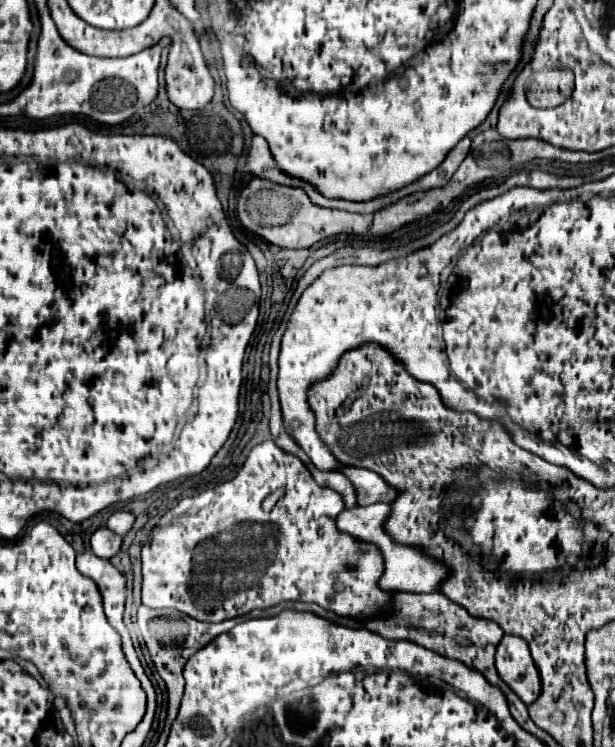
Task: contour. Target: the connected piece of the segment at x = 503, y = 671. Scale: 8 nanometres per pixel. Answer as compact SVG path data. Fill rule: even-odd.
M512 634L502 638L496 652L496 670L520 698L526 698L526 704L540 696L540 674L524 638Z

